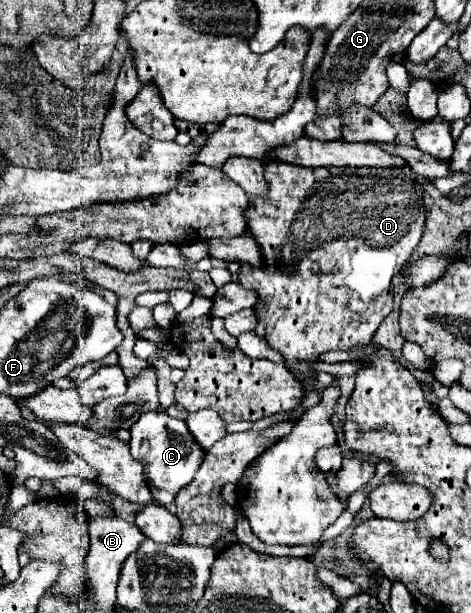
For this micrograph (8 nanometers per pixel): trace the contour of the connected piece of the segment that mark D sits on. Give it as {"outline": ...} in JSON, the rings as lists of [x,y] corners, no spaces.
{"outline":[[[267,159],[263,161],[265,167],[265,181],[269,183],[269,193],[265,197],[253,197],[249,201],[249,211],[245,211],[247,219],[247,233],[257,241],[261,247],[263,255],[263,267],[253,269],[249,265],[241,267],[239,273],[239,283],[247,289],[253,289],[257,293],[257,303],[255,303],[255,315],[261,323],[265,323],[265,339],[273,349],[277,349],[283,359],[287,361],[287,367],[295,373],[299,373],[301,381],[307,387],[307,381],[313,381],[315,371],[307,365],[317,361],[317,357],[325,351],[351,351],[359,345],[369,345],[377,327],[381,321],[391,313],[393,309],[393,277],[401,275],[411,253],[421,241],[423,235],[423,225],[425,225],[425,195],[421,183],[411,179],[411,169],[371,169],[371,167],[329,167],[329,169],[307,169],[299,165],[291,165],[285,161],[277,159]]]}

